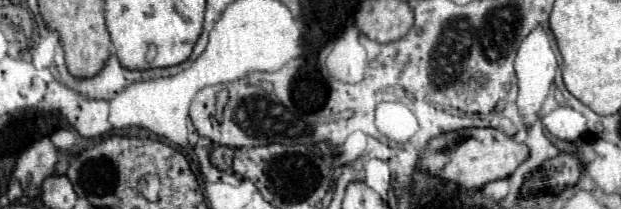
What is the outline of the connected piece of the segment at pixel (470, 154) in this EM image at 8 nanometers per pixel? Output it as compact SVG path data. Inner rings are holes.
M465 128L457 132L443 134L429 142L427 150L423 152L421 170L429 170L431 174L453 180L465 190L475 190L485 186L487 182L507 178L515 172L529 158L529 148L525 144L515 142L511 136L503 134L495 128Z

